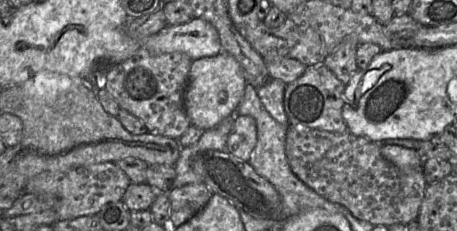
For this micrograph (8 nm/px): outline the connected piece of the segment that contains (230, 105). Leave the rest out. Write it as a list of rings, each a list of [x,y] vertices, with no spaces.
[[[226,51],[192,60],[184,95],[184,107],[191,126],[207,131],[218,126],[229,115],[236,114],[246,84],[240,64]]]

